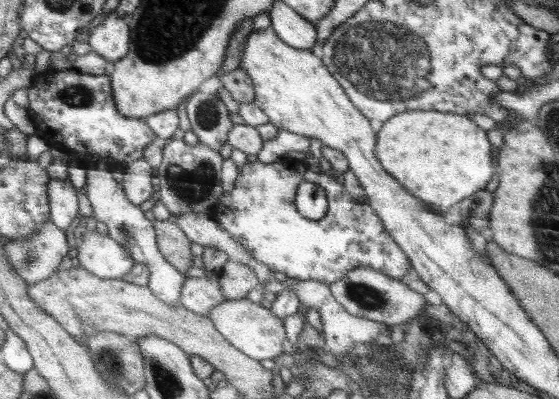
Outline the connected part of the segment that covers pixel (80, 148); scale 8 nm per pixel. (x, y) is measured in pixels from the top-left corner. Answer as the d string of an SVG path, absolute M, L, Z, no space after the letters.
M71 68L38 76L29 88L30 107L37 121L37 135L51 144L63 144L72 155L109 156L128 164L143 156L143 149L156 138L145 118L123 116L113 96L111 76L81 72Z

